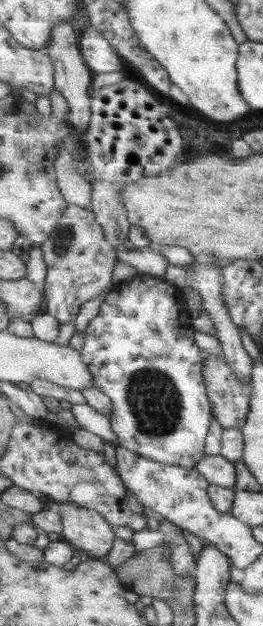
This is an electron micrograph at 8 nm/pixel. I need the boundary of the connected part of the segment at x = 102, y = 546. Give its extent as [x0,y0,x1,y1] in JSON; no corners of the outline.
[58,503,115,559]

